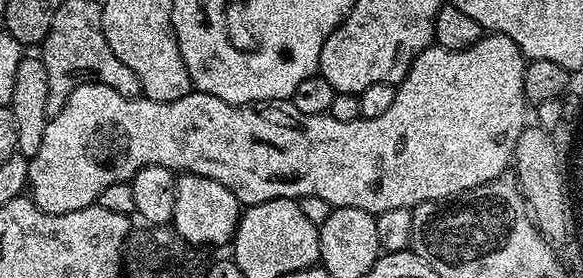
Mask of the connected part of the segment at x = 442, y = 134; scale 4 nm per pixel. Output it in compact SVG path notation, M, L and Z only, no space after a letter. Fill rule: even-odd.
M495 33L485 34L484 38L479 39L477 43L474 45L470 45L466 49L462 49L461 51L451 51L450 49L446 49L445 47L438 46L430 46L428 47L420 56L418 56L415 61L412 62L412 68L408 70L408 76L404 78L403 81L397 86L396 96L394 97L394 105L390 105L390 109L386 109L386 113L382 113L382 117L374 117L373 119L362 119L358 118L354 121L338 121L335 119L331 113L325 113L323 115L311 115L310 113L302 113L302 109L298 109L294 106L291 101L273 101L271 103L262 103L259 105L237 105L235 103L227 103L226 101L222 101L218 97L214 97L213 95L207 95L205 91L193 90L192 94L187 95L186 97L182 97L178 101L166 101L163 103L162 101L154 101L153 99L146 99L143 97L137 97L134 99L127 99L126 97L122 97L122 93L118 93L114 89L110 89L106 85L102 85L101 83L83 83L82 85L78 85L73 91L70 93L70 97L66 97L66 101L62 105L62 109L58 114L51 116L49 118L48 124L46 125L46 133L42 133L42 145L38 145L38 153L36 155L31 156L29 165L28 165L28 182L30 184L30 198L33 203L36 204L38 209L42 209L46 213L50 213L51 215L61 215L62 213L66 213L67 211L81 211L82 209L86 209L87 207L93 206L100 199L100 194L102 193L102 189L106 189L109 185L123 185L127 184L131 181L137 173L141 169L146 166L164 166L166 169L175 172L175 173L187 173L189 175L201 175L202 177L206 177L207 179L213 179L214 181L218 181L222 185L226 185L226 189L230 189L230 193L234 193L237 199L240 200L241 204L251 205L254 203L265 203L266 201L270 201L271 199L294 199L299 201L302 197L306 197L307 195L313 195L314 197L322 197L322 201L330 201L330 205L335 209L337 207L353 207L354 209L362 209L363 211L368 211L371 215L380 216L384 211L388 210L396 210L402 208L414 208L417 207L419 203L425 203L426 201L430 201L431 199L451 199L453 195L463 195L464 192L469 191L470 189L474 189L478 185L482 185L483 183L488 183L491 179L499 179L501 176L505 174L504 171L509 170L510 164L513 162L513 155L516 151L516 146L518 145L519 135L523 133L526 128L526 121L524 121L524 114L529 114L530 107L524 98L524 69L526 66L526 57L520 52L520 47L515 43L513 39L510 37L506 37L505 35L498 35Z

